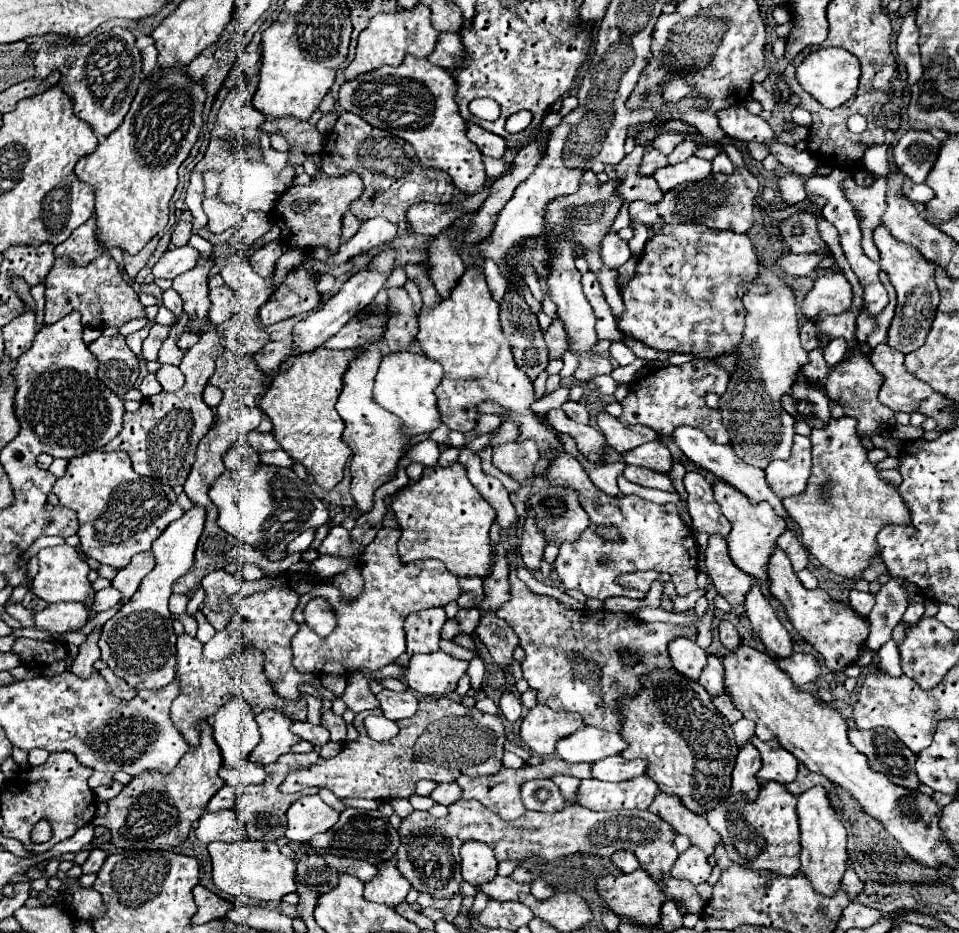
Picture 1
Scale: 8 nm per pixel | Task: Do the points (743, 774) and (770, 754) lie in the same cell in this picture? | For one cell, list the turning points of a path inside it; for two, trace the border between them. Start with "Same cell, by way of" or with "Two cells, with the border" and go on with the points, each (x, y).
Two cells, with the border (750, 741), (751, 744), (755, 745), (761, 757), (762, 766), (756, 775), (760, 787)

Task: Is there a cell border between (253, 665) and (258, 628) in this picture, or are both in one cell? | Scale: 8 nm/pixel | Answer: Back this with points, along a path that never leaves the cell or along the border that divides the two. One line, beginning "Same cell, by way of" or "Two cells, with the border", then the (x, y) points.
Two cells, with the border (247, 645), (260, 650), (264, 654), (264, 673), (271, 681), (271, 684), (273, 684), (276, 695), (290, 701), (297, 701), (301, 694)

